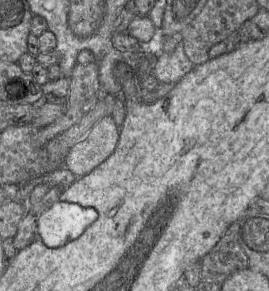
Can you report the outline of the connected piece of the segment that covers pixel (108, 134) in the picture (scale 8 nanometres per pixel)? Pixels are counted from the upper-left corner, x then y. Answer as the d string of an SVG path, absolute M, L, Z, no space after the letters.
M112 116L102 118L89 133L72 146L64 164L76 177L88 174L104 162L115 150L120 128Z

